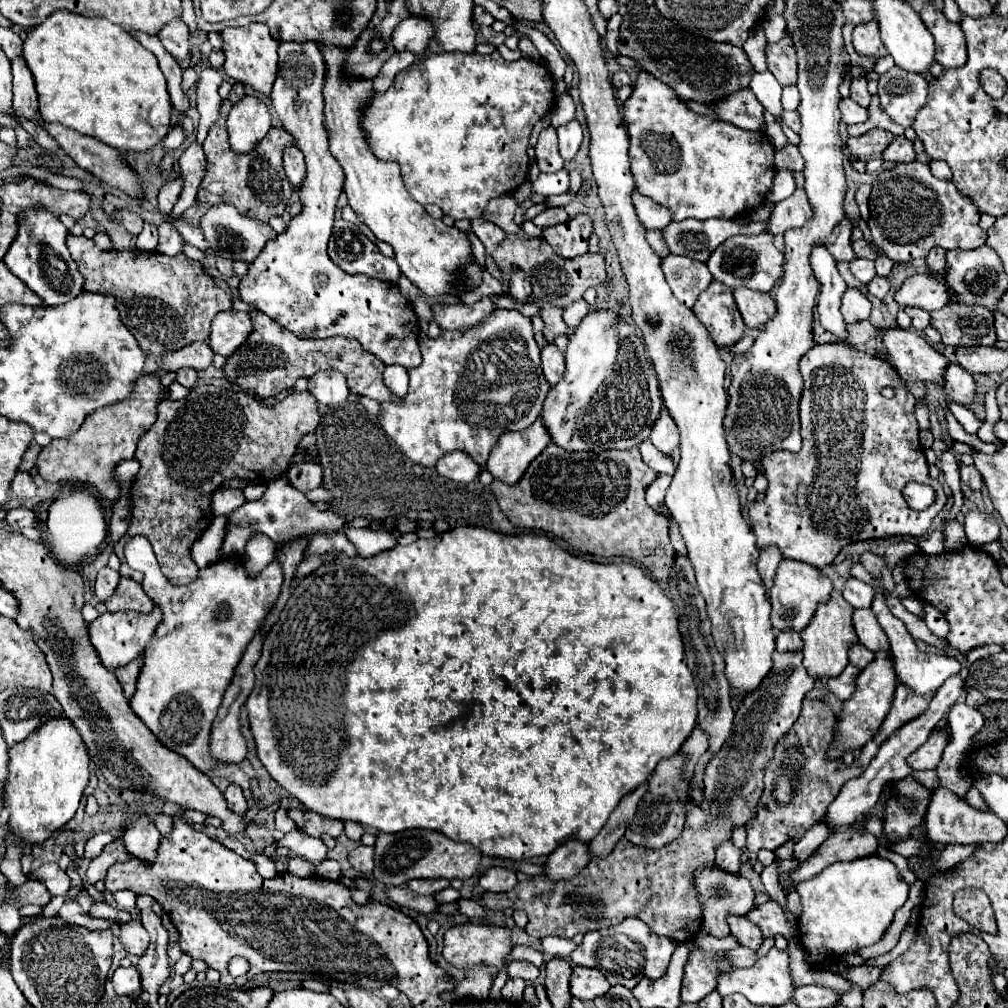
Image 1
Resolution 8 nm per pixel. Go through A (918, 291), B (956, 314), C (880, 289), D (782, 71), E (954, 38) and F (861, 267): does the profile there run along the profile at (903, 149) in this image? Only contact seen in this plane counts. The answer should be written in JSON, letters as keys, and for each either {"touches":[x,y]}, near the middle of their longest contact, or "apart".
{"A":"apart","B":"apart","C":"apart","D":"apart","E":"apart","F":"apart"}

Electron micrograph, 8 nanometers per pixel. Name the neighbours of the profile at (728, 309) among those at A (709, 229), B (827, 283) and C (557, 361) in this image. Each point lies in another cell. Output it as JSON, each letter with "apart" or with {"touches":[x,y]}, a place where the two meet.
{"A":"apart","B":"apart","C":"apart"}

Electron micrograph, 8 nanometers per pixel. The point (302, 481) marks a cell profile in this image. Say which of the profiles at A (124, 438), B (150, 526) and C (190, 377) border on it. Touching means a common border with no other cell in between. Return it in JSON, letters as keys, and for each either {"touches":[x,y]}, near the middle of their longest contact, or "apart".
{"A":"apart","B":{"touches":[288,468]},"C":"apart"}

